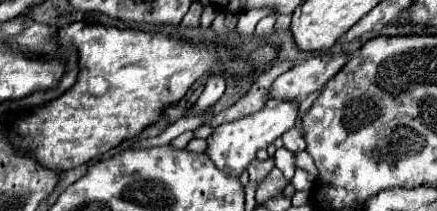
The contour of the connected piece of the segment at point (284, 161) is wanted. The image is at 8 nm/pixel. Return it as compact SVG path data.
M278 149L276 153L274 153L274 163L276 163L276 167L280 167L282 169L282 173L284 173L284 177L294 177L294 169L296 169L296 165L294 165L294 153L290 153L288 149Z

